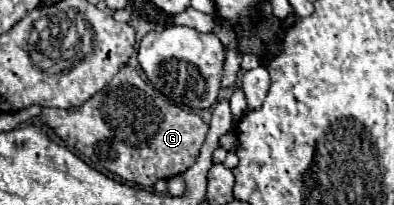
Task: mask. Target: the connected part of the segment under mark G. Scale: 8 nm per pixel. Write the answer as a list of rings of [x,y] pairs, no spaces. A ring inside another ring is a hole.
[[[124,66],[102,92],[80,108],[42,108],[40,118],[66,146],[84,154],[96,166],[146,188],[162,178],[184,174],[198,160],[208,134],[208,124],[200,116],[174,106],[130,66]]]

